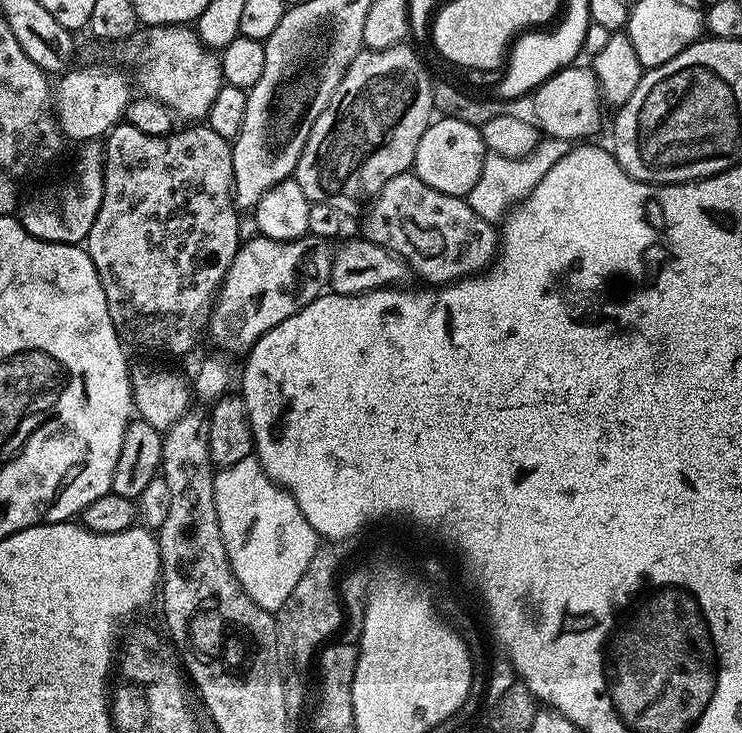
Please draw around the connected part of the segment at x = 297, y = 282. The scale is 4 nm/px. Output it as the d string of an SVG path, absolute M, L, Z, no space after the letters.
M259 234L253 235L253 240L245 239L241 243L240 248L236 251L236 257L234 262L230 266L230 270L226 278L224 279L224 287L222 289L222 304L224 300L224 332L228 336L236 335L236 344L243 350L251 349L252 345L268 333L274 326L278 326L286 318L290 318L295 312L300 312L306 307L310 302L314 302L322 293L329 287L332 278L332 260L334 257L334 248L331 243L322 238L318 238L314 235L306 235L300 237L298 240L271 240L265 236Z

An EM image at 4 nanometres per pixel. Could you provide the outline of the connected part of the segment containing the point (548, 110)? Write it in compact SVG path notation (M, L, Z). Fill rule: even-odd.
M569 66L563 68L561 72L555 72L546 82L542 82L536 87L535 92L531 93L532 100L531 119L537 129L545 137L554 140L566 140L569 142L584 142L596 132L596 127L600 124L600 87L596 81L596 75L591 67L576 68Z

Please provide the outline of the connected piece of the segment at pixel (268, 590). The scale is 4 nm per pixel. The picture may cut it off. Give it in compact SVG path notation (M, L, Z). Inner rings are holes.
M255 455L216 472L214 500L222 542L242 590L246 590L262 610L279 613L302 574L306 574L310 558L314 558L322 543L321 537L316 535L314 526L306 522L306 514L302 514L295 498L272 481Z

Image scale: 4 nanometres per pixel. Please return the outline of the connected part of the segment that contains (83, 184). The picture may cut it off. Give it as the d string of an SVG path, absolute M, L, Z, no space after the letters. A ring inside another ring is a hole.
M90 140L83 145L80 152L80 161L72 172L69 180L56 184L53 188L44 188L33 194L29 200L21 199L18 204L18 219L22 227L34 238L49 240L59 244L83 245L90 234L90 226L94 226L94 218L98 218L98 206L102 206L102 190L104 189L104 153L100 140Z

